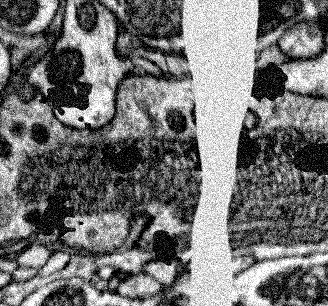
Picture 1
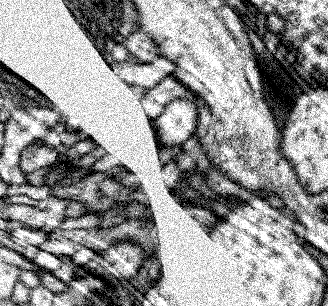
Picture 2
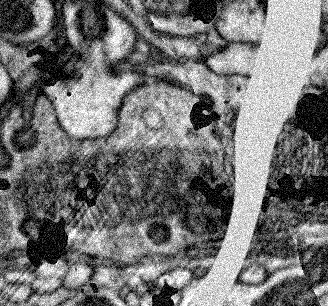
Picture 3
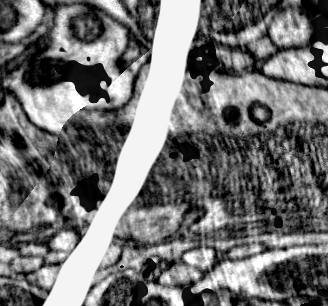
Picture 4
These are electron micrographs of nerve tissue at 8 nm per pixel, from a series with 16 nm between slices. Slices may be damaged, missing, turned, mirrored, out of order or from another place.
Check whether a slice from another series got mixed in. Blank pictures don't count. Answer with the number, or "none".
2

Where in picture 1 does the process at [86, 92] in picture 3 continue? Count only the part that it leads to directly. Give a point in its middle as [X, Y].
[80, 73]

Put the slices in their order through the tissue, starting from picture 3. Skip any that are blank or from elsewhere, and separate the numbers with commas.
3, 4, 1

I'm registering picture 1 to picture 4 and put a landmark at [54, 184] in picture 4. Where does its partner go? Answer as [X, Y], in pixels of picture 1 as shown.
[37, 200]

